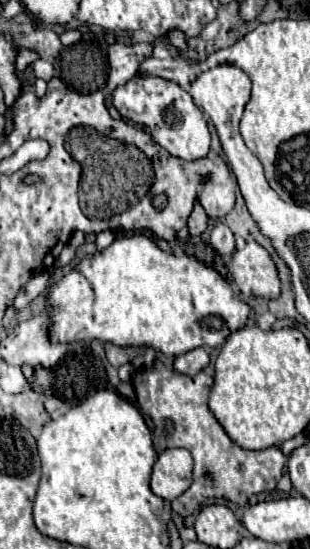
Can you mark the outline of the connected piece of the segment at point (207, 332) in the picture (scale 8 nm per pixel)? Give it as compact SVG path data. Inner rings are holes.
M131 235L115 239L103 253L97 253L71 273L67 273L49 295L53 307L53 337L61 343L75 343L79 339L99 339L105 343L149 345L167 357L183 355L195 347L221 347L225 339L247 325L253 315L253 307L237 297L231 285L209 265L197 261L191 255L175 257L161 251L149 237Z

